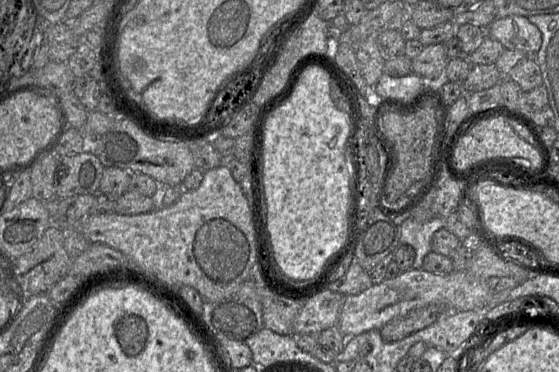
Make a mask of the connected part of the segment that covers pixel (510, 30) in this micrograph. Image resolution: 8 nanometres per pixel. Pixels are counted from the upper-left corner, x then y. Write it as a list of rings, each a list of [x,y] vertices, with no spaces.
[[[525,16],[496,18],[485,30],[505,50],[522,51],[526,56],[534,56],[542,44],[540,30]]]

